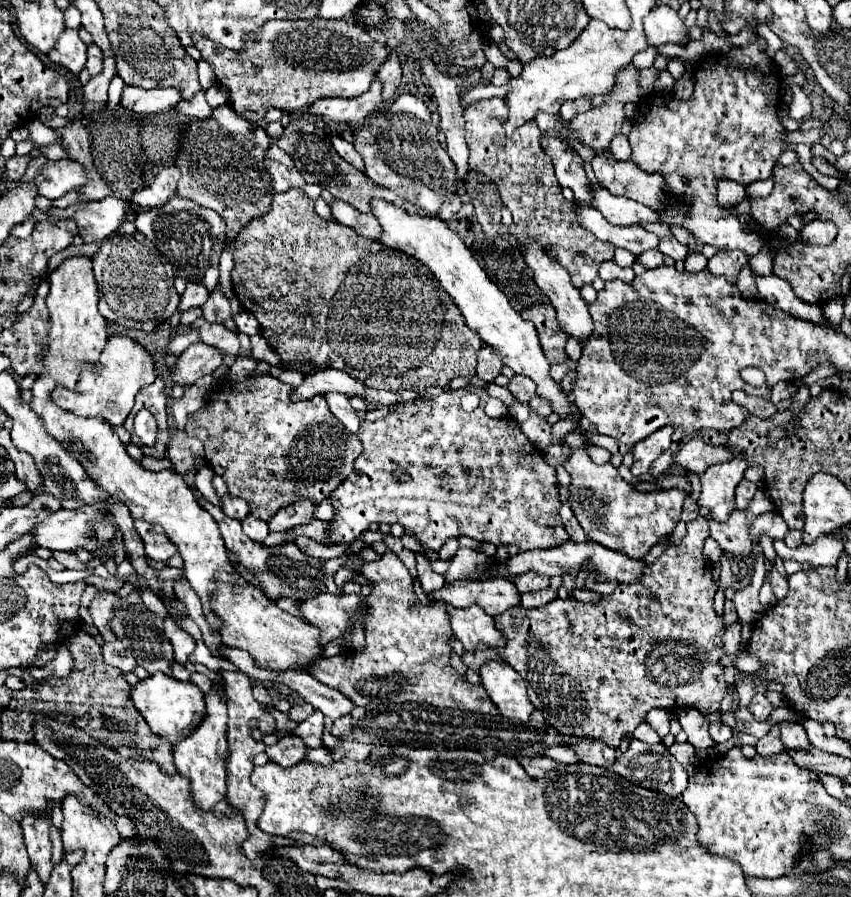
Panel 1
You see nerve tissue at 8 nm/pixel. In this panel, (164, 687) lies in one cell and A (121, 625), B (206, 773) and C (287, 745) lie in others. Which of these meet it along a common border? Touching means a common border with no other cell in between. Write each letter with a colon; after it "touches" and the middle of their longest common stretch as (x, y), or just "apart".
A: touches (161, 672)
B: touches (197, 725)
C: apart

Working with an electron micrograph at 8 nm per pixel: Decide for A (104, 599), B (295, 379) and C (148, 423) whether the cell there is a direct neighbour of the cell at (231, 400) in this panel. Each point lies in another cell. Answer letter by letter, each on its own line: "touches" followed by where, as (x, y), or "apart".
A: apart
B: touches (281, 380)
C: apart

